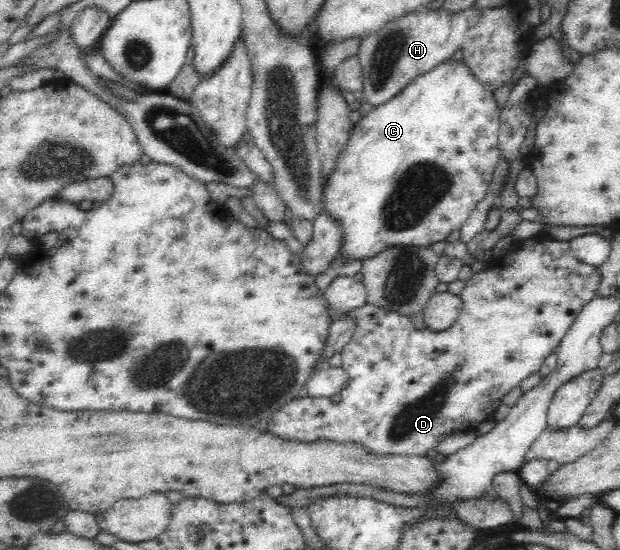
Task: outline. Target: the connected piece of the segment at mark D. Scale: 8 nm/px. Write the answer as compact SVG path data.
M526 239L514 243L514 248L510 248L501 256L492 257L486 269L474 273L465 281L464 289L461 291L462 309L456 321L444 331L432 333L428 328L416 330L408 315L402 315L397 311L388 311L377 305L366 303L359 308L351 309L349 315L355 319L355 332L352 339L341 349L342 367L348 376L348 387L345 387L337 400L326 403L318 398L302 395L283 405L268 421L267 431L284 438L284 441L302 442L311 444L315 441L324 440L326 442L336 442L336 444L358 444L364 447L370 454L376 456L387 455L412 455L426 456L429 451L435 449L447 435L454 432L476 431L480 423L492 419L495 411L503 404L502 399L510 393L514 387L519 387L520 382L526 377L532 377L538 373L544 365L544 360L555 351L574 323L579 311L591 299L598 294L598 287L602 279L601 271L598 267L582 263L570 251L570 245L566 241L557 239Z

